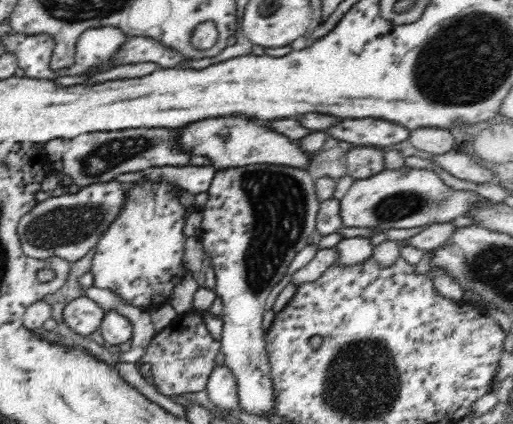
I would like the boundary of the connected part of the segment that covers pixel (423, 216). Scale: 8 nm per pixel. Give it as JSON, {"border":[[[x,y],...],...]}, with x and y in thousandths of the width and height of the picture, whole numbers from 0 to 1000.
{"border":[[[786,394],[778,403],[750,399],[715,422],[694,422],[661,476],[661,514],[669,535],[712,535],[712,540],[801,540],[825,531],[848,531],[879,521],[883,514],[906,507],[906,500],[932,481],[940,465],[924,453],[891,450],[875,443],[871,434],[842,403]]]}

